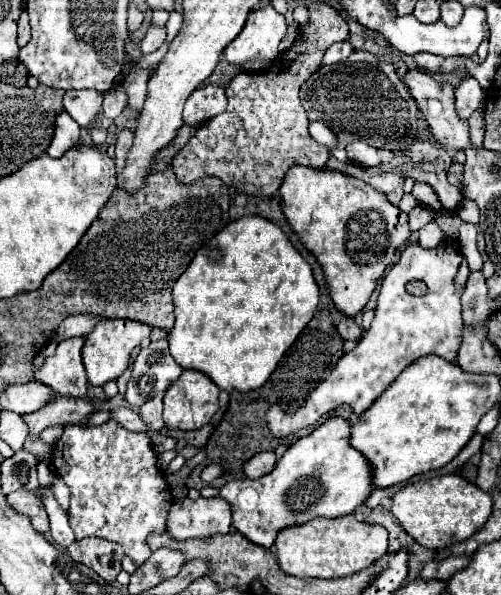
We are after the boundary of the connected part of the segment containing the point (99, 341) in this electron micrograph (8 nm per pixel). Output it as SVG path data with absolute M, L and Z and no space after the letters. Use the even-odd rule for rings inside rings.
M100 320L94 326L94 330L86 336L86 342L82 348L82 358L84 358L88 382L92 386L104 386L110 380L116 380L126 370L132 350L136 346L140 346L142 340L150 336L150 332L152 332L150 326L138 324L134 320Z

